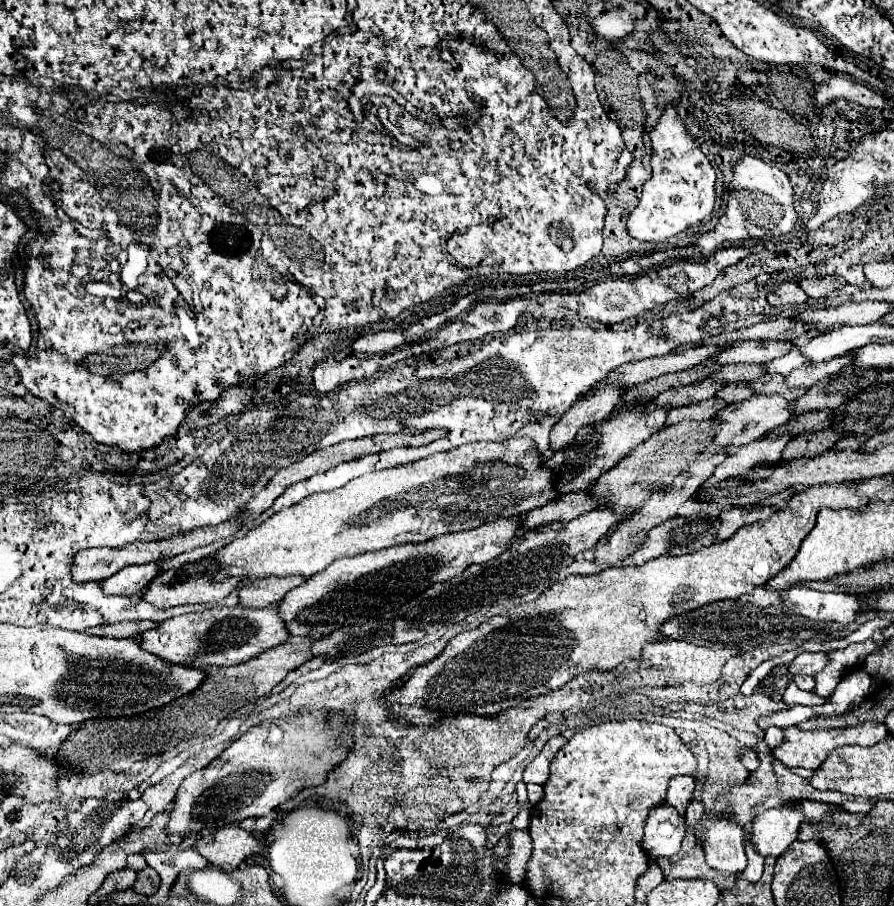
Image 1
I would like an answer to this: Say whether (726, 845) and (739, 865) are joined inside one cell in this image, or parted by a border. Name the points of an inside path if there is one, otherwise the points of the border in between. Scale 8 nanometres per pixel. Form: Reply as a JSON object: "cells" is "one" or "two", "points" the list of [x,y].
{"cells":"one","points":[[732,856]]}

